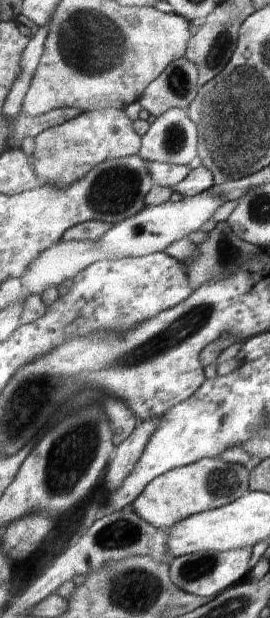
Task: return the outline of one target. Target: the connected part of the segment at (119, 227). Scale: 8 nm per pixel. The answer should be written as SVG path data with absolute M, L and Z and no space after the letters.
M203 192L193 197L183 197L175 203L169 201L155 207L146 206L137 215L114 225L99 241L64 242L61 240L57 245L43 252L40 258L34 261L33 268L21 277L23 289L27 289L28 294L40 295L48 287L61 288L65 279L73 279L81 270L96 261L120 257L145 257L155 252L165 251L167 246L186 238L188 234L209 221L211 215L225 202L217 196L211 197Z

